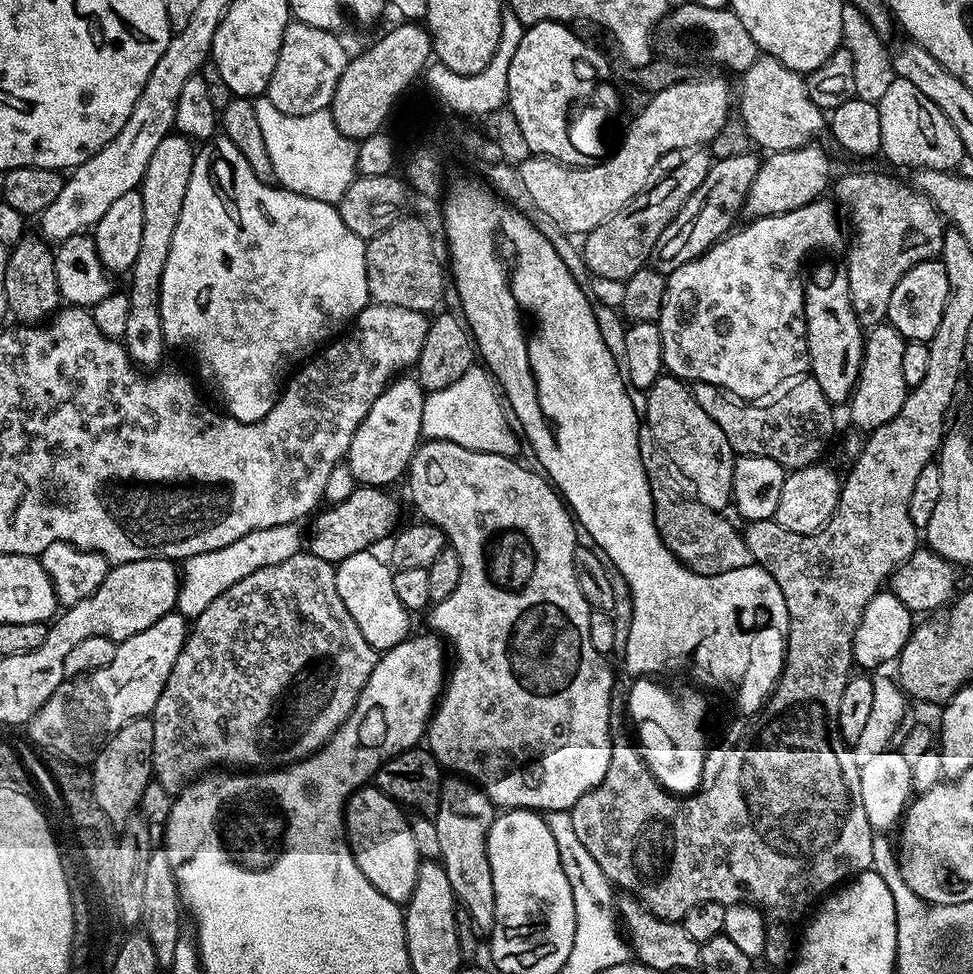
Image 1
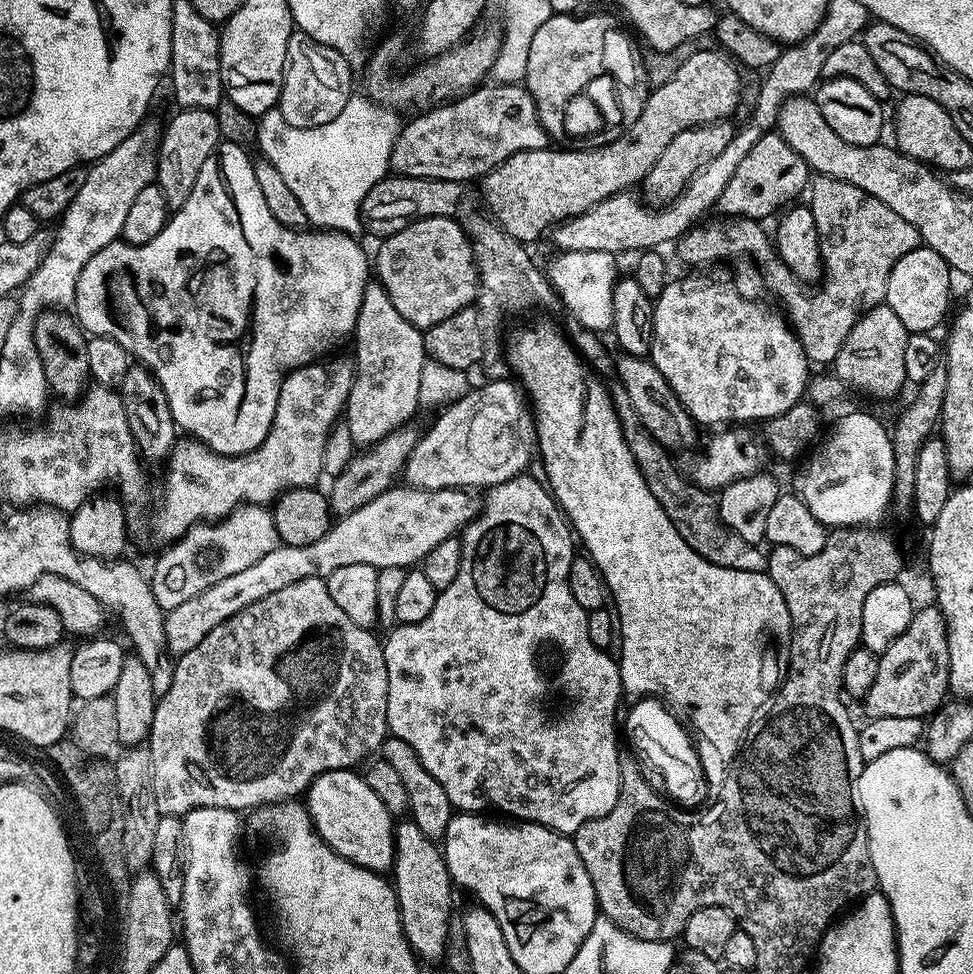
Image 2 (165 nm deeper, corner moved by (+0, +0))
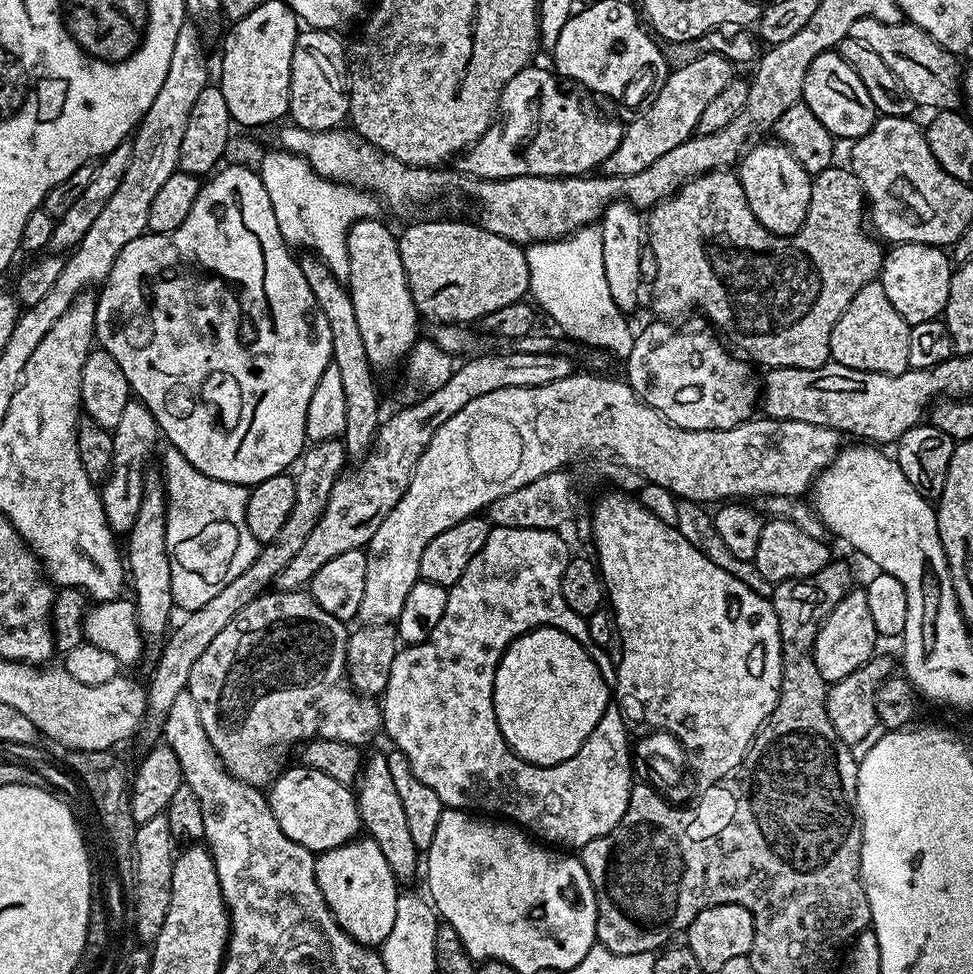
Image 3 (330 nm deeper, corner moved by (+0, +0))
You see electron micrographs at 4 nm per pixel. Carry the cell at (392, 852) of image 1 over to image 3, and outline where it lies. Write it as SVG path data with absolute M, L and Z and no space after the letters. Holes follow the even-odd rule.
M303 766L285 767L273 784L267 789L268 805L278 818L278 826L282 826L282 834L298 846L306 846L314 854L334 850L343 844L351 844L357 839L356 831L361 831L360 811L356 805L356 798L353 789L342 782L334 782L334 778L329 778L326 774L321 774L319 770L310 770Z

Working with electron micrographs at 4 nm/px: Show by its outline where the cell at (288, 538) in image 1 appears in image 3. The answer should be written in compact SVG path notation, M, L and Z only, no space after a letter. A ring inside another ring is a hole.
M168 446L165 449L162 483L164 485L164 498L168 502L166 506L166 550L170 558L172 603L177 609L184 608L185 613L190 613L198 610L198 606L206 606L206 602L210 602L210 598L214 598L214 594L218 594L223 588L230 586L230 582L234 582L234 578L238 578L238 574L242 574L242 570L246 570L254 562L254 558L258 555L262 546L254 538L254 534L250 534L250 526L246 526L246 502L248 501L249 489L243 484L231 484L230 482L210 478L206 474L202 474L199 469L190 466L188 459L177 448Z

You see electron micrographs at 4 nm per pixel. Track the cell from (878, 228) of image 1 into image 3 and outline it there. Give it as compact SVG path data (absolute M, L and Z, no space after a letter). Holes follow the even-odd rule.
M833 166L812 177L812 193L810 194L810 206L806 210L806 222L802 222L802 226L793 236L774 234L770 230L766 230L766 226L762 226L762 222L758 222L758 218L754 218L754 214L746 202L746 194L740 185L740 177L735 171L704 172L693 180L686 181L674 195L668 197L667 200L660 201L655 208L647 213L646 244L647 247L654 250L654 258L658 258L658 278L654 278L654 282L650 286L653 310L660 316L680 316L683 312L690 311L691 308L701 308L705 318L713 324L711 327L733 349L741 348L741 350L736 350L739 350L749 361L755 362L757 365L765 364L765 369L768 370L774 368L817 368L829 363L830 334L834 330L834 322L838 322L838 318L842 318L842 310L846 310L846 306L850 306L850 298L854 298L854 294L858 294L858 290L862 290L862 286L873 283L879 277L880 268L884 265L886 255L881 241L866 231L866 197L858 178L848 166L844 166L844 168Z

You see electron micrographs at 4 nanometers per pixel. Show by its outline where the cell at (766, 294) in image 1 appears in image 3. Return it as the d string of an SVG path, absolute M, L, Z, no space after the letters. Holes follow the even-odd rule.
M652 324L641 332L639 329L626 358L626 383L640 395L642 402L682 430L730 430L753 419L752 411L755 408L757 411L762 400L757 369L747 359L729 351L719 335L708 332L664 336L663 326Z

